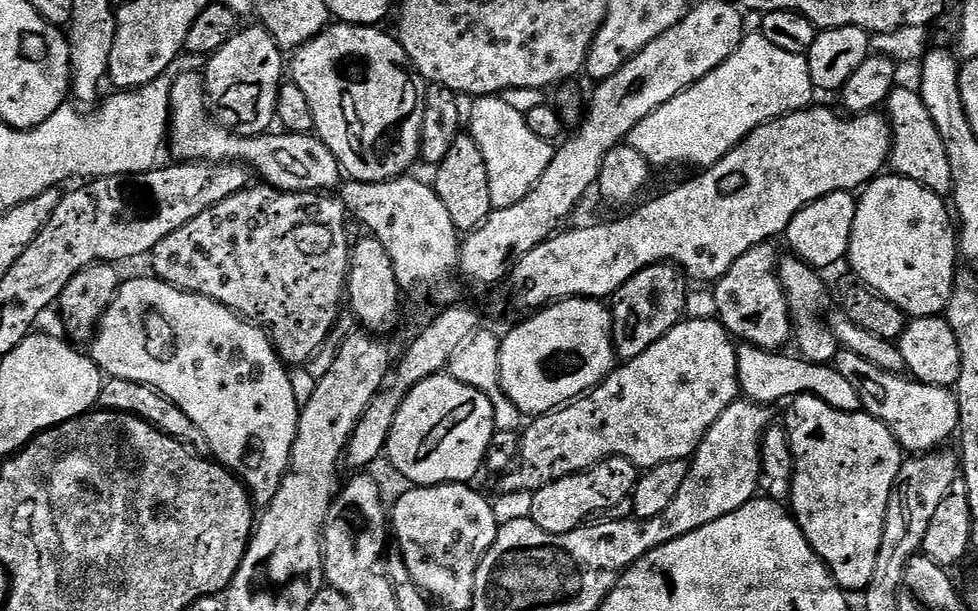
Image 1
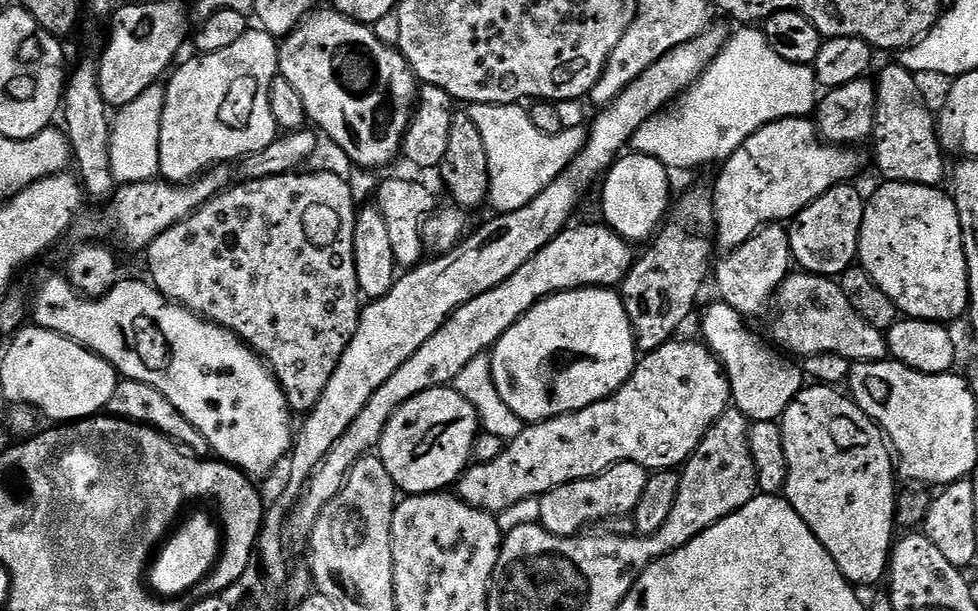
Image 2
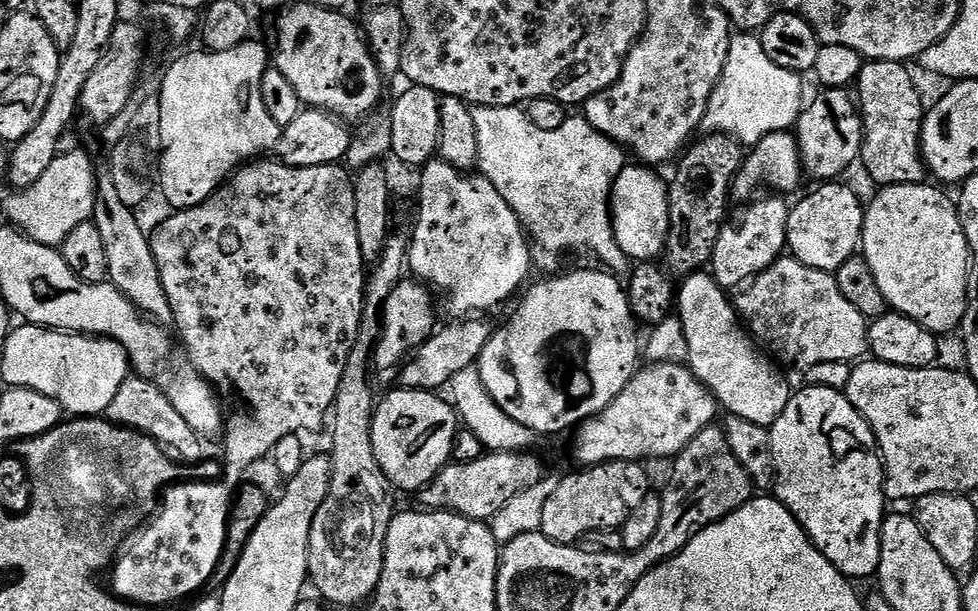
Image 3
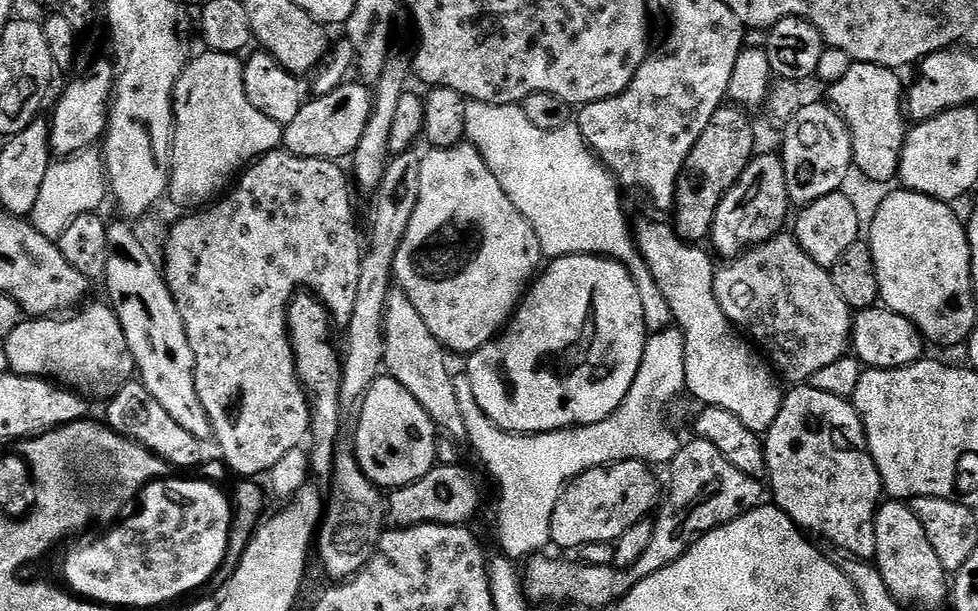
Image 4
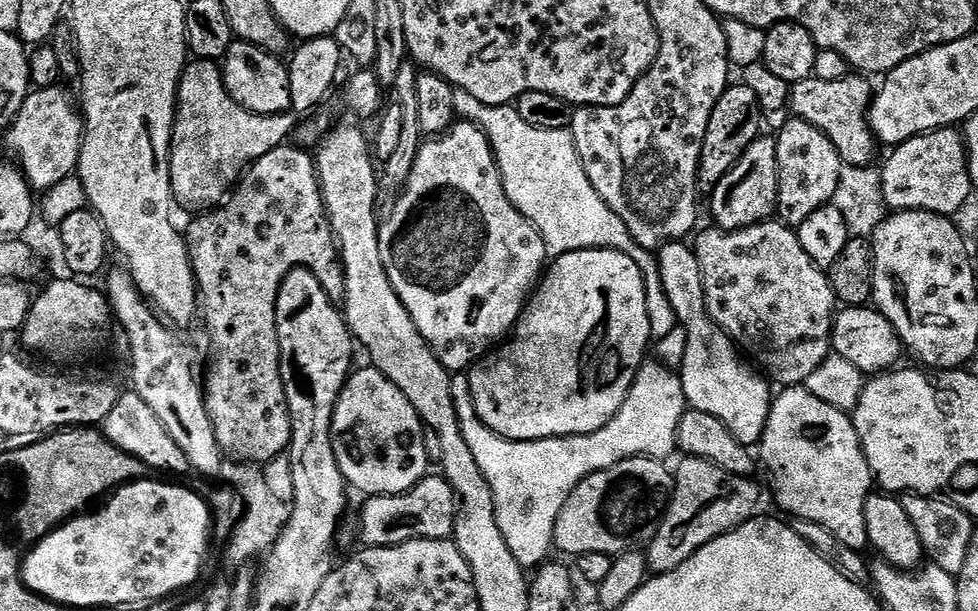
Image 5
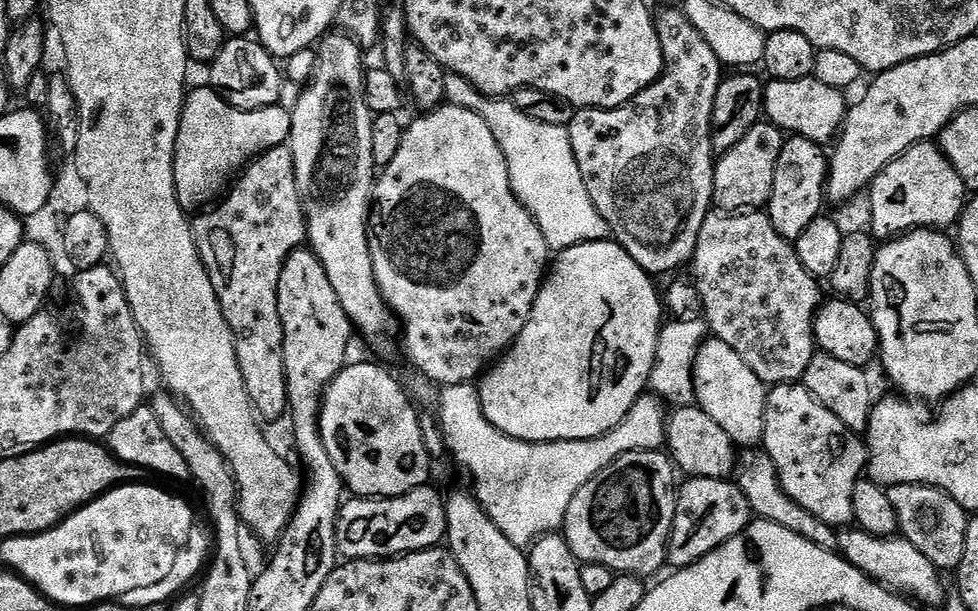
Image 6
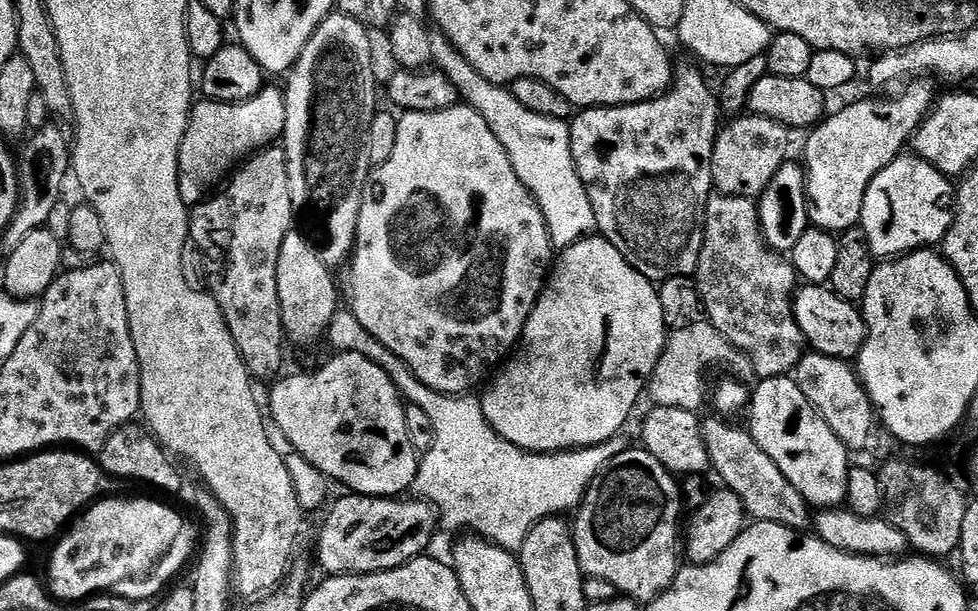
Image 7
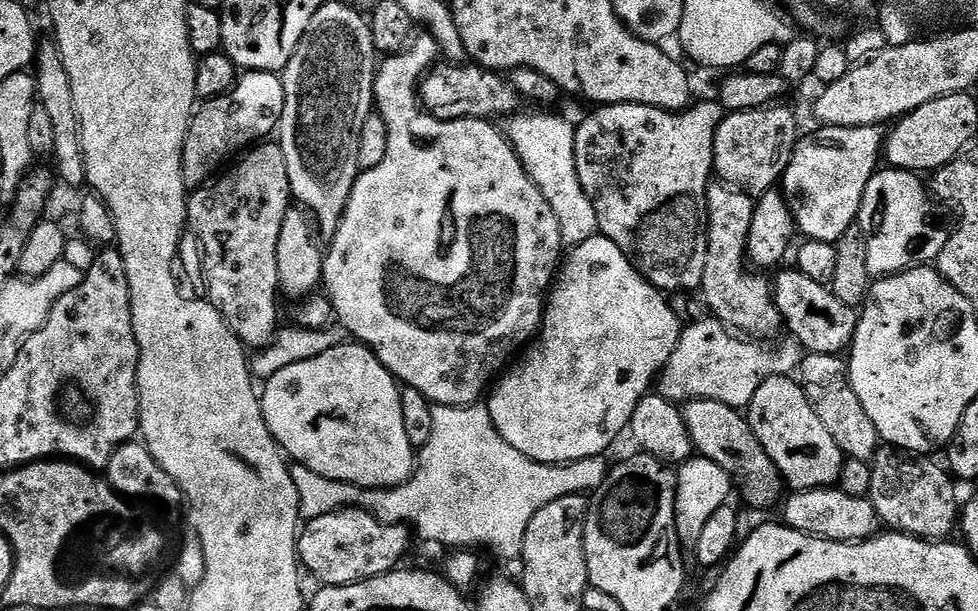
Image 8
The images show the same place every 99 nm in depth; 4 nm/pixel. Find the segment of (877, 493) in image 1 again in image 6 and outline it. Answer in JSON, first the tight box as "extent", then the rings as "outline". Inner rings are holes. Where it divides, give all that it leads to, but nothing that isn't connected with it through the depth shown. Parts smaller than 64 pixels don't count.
{"extent":[762,383,868,530],"outline":[[[803,383],[777,384],[767,393],[765,403],[765,428],[762,441],[763,451],[774,462],[780,485],[802,510],[810,510],[814,518],[822,518],[831,528],[840,530],[854,521],[854,486],[868,467],[868,450],[865,441],[851,432],[835,416],[826,410],[805,390]]]}

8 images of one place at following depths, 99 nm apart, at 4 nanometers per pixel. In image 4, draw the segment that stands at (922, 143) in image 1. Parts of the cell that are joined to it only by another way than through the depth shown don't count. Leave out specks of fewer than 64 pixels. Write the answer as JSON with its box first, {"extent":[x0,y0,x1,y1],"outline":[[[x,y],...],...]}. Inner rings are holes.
{"extent":[827,63,908,184],"outline":[[[853,63],[843,78],[838,78],[827,89],[827,103],[844,120],[852,143],[852,163],[876,184],[888,184],[897,179],[902,158],[904,138],[908,134],[906,121],[906,88],[898,77],[897,69],[877,64]]]}

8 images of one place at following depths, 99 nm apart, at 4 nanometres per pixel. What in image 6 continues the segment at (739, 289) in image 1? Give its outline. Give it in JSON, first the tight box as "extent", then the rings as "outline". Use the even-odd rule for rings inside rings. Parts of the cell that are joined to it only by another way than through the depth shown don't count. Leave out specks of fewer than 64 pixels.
{"extent":[712,122,785,214],"outline":[[[761,122],[729,152],[723,153],[715,161],[712,191],[715,207],[729,214],[763,209],[772,193],[774,166],[778,166],[778,154],[782,154],[785,139],[785,133],[773,124]]]}

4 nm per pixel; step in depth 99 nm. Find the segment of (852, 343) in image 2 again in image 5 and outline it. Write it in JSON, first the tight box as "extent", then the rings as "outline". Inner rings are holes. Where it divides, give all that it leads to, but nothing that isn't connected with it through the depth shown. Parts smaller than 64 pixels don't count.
{"extent":[694,218,838,386],"outline":[[[776,218],[740,228],[737,232],[725,232],[715,226],[702,232],[695,237],[694,251],[702,270],[702,286],[710,318],[738,349],[748,351],[780,386],[803,385],[832,352],[832,321],[836,318],[838,301],[827,271],[819,268],[810,254],[802,250],[799,235]]]}

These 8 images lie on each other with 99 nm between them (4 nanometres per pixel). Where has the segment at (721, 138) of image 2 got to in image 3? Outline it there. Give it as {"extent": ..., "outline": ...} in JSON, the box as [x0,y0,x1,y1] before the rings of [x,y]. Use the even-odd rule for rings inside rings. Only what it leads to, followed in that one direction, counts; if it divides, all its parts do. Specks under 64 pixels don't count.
{"extent":[701,33,806,148],"outline":[[[735,33],[723,77],[707,103],[701,129],[711,135],[733,136],[748,148],[770,133],[789,131],[795,127],[806,102],[802,80],[799,73],[785,70],[766,57],[757,35]]]}

